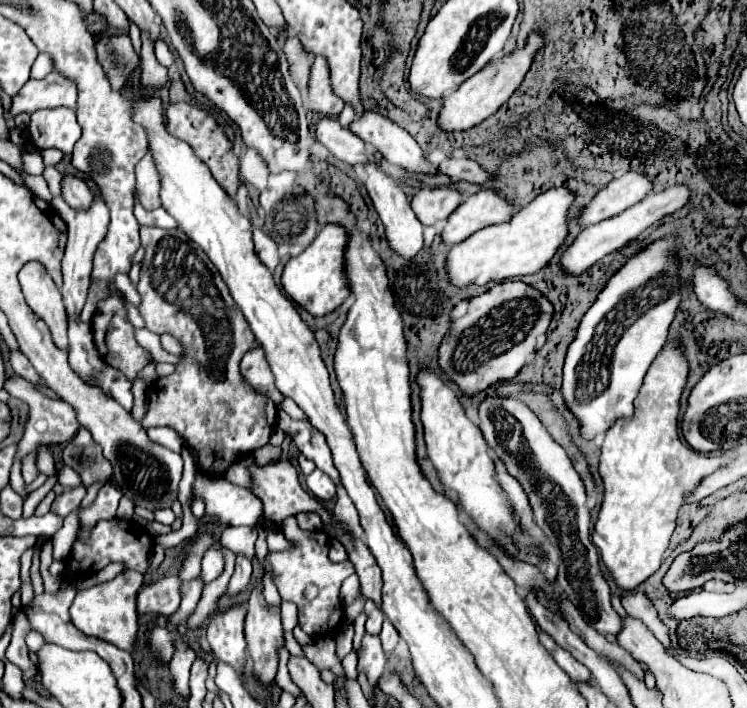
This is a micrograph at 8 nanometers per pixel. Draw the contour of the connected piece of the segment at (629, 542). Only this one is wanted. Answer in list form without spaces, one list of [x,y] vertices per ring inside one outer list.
[[[675,340],[651,364],[635,398],[635,412],[621,418],[605,434],[601,446],[599,474],[603,480],[603,502],[591,538],[615,584],[625,592],[633,592],[659,570],[663,552],[675,530],[683,494],[691,492],[703,476],[715,472],[725,462],[723,456],[693,452],[679,440],[677,414],[685,382],[687,360]]]

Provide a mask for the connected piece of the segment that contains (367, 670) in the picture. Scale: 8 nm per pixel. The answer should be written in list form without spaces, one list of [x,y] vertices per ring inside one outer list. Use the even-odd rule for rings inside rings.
[[[365,634],[363,644],[359,648],[359,662],[357,662],[357,674],[365,674],[367,682],[371,686],[377,686],[377,680],[383,674],[385,668],[385,654],[381,650],[381,640],[379,636],[369,636]]]

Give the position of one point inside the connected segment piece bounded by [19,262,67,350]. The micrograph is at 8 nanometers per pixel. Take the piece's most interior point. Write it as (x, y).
(42, 296)

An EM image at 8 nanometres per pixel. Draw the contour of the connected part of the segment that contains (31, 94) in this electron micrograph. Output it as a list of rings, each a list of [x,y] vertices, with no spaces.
[[[51,72],[45,80],[29,80],[17,96],[11,98],[11,116],[19,112],[35,112],[39,108],[67,106],[75,110],[77,94],[71,80],[63,80],[59,72]]]

